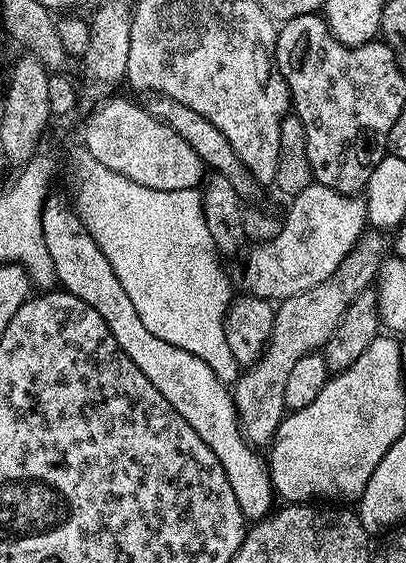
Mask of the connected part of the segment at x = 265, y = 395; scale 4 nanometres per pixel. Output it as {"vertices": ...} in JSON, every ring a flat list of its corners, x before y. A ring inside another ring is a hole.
{"vertices":[[370,229,363,232,361,238,355,244,355,250,351,251,348,259,341,263,336,273,328,281,321,282,320,285,313,286,312,289,302,293,293,294,292,297,281,300,275,308,272,333,270,340,266,343,266,348,261,357,251,364,235,380,232,394,234,403,237,405,238,423,241,425,242,434,253,446,269,444,275,437,279,424,286,415,286,402,284,401,285,383,288,382,289,374,292,373,293,366,300,361,300,358,313,354,321,350,329,337,339,325,344,313,358,294,367,290,373,284,377,276,377,267,383,260,384,252,388,243,387,237,381,230]]}

